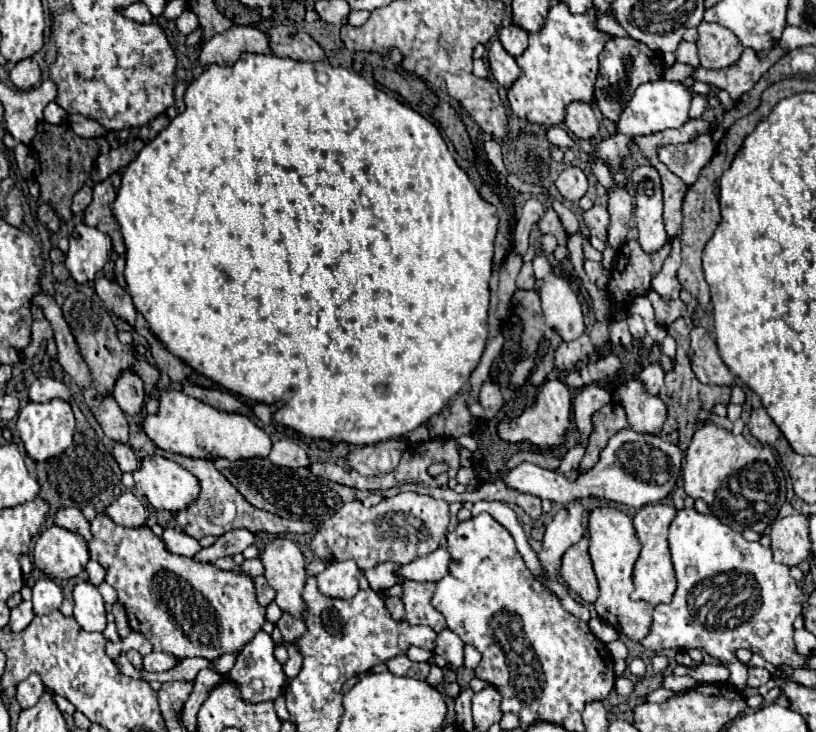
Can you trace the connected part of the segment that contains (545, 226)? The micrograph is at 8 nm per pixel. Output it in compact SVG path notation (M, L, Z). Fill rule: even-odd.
M550 208L546 214L544 214L544 218L540 220L540 230L542 230L542 234L554 234L556 238L558 238L558 244L566 244L566 240L568 240L568 234L564 232L564 228L562 228L562 224L560 224L560 218L558 218L558 214Z

